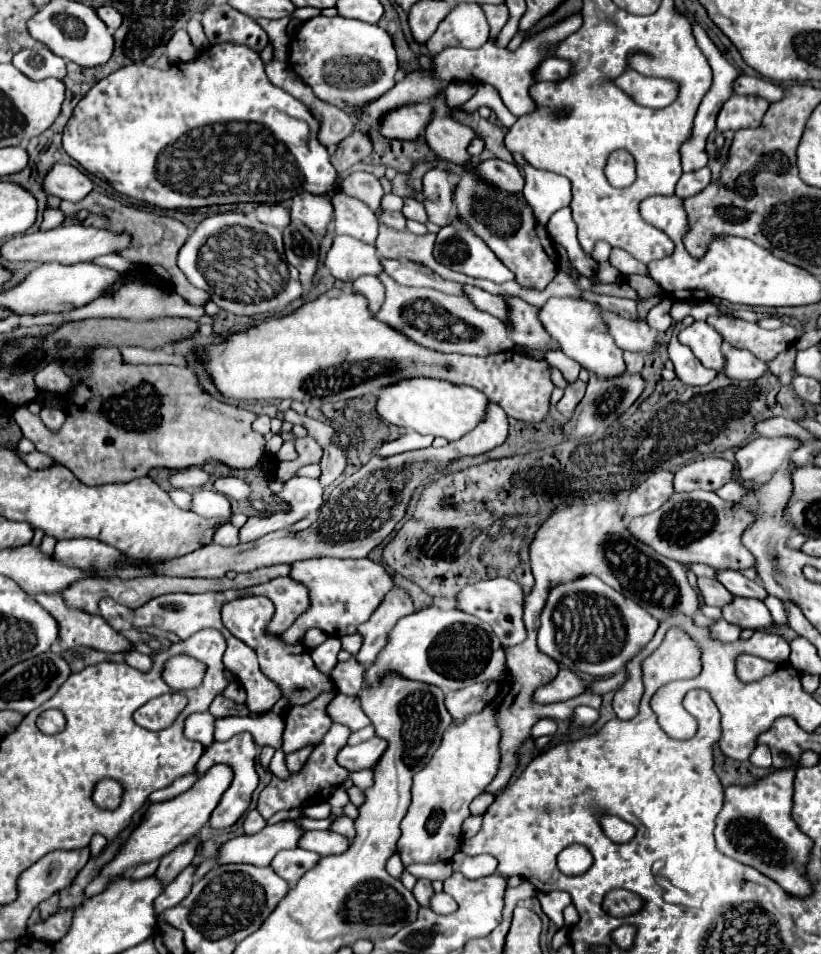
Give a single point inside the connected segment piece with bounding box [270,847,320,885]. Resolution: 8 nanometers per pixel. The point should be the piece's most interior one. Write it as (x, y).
(290, 864)

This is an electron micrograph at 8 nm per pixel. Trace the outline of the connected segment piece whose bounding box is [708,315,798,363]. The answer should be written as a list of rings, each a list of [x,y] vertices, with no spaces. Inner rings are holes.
[[[708,317],[708,323],[722,335],[722,339],[734,347],[752,351],[764,363],[772,361],[788,343],[798,339],[798,331],[790,325],[782,325],[776,331],[766,331],[756,323],[734,317]]]

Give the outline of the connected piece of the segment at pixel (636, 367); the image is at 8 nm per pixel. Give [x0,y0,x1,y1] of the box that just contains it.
[624,351,644,373]

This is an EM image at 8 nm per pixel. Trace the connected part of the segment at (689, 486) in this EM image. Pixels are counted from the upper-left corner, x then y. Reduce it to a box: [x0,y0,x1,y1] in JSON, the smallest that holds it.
[674,457,736,491]

